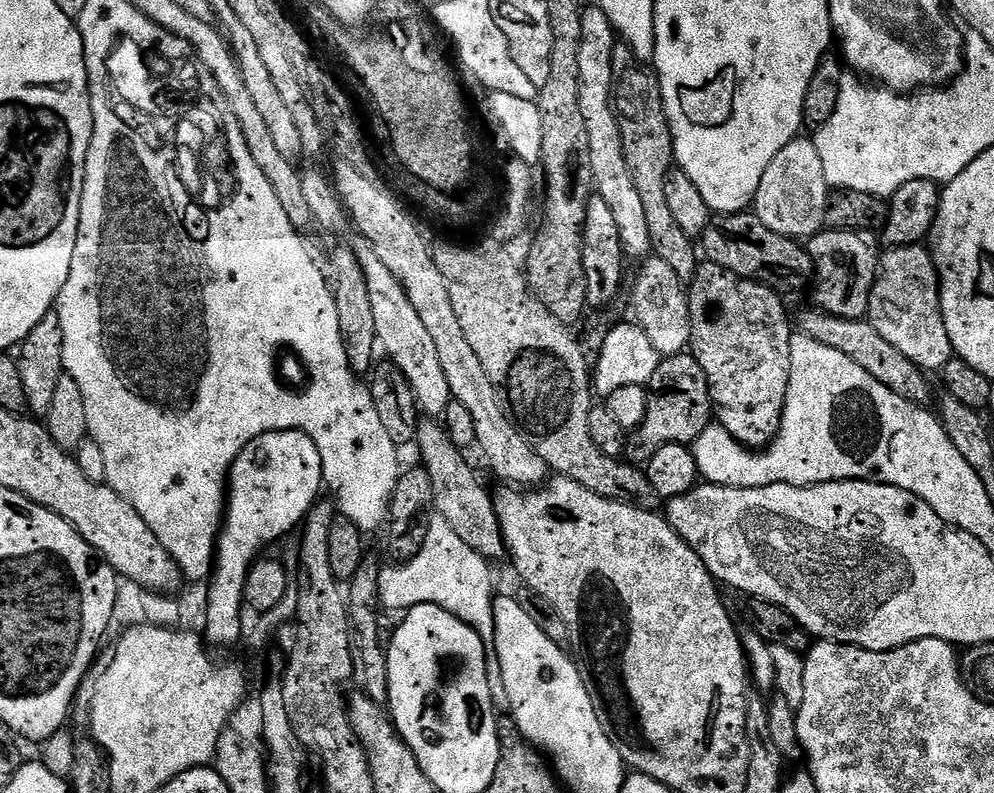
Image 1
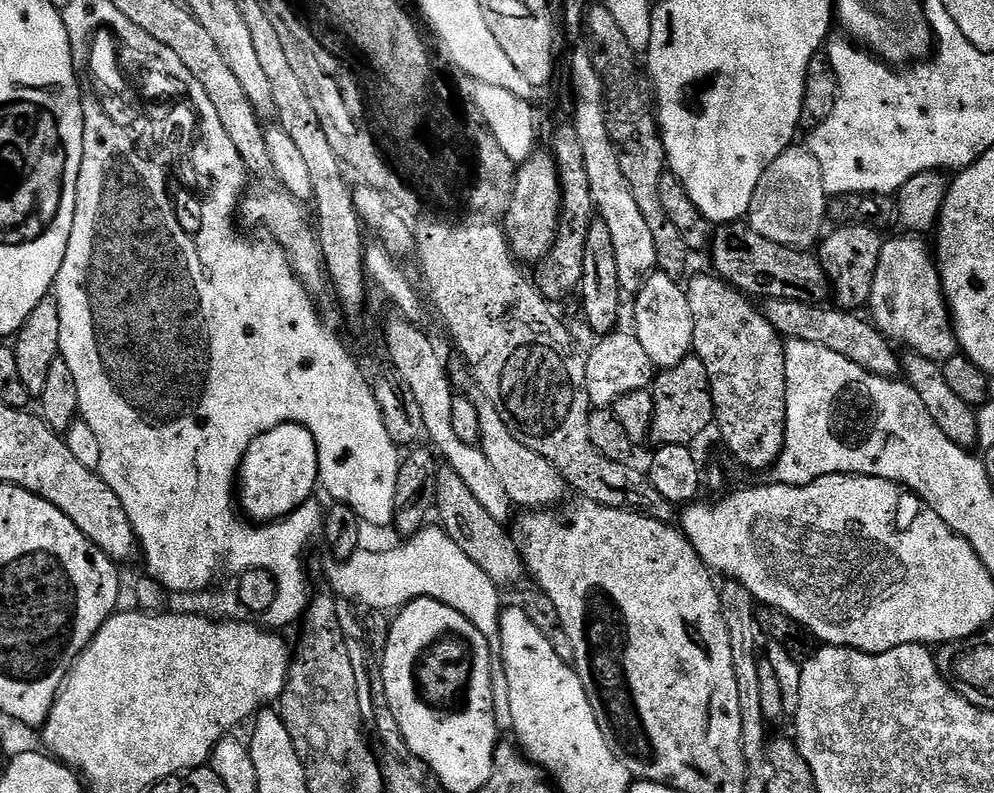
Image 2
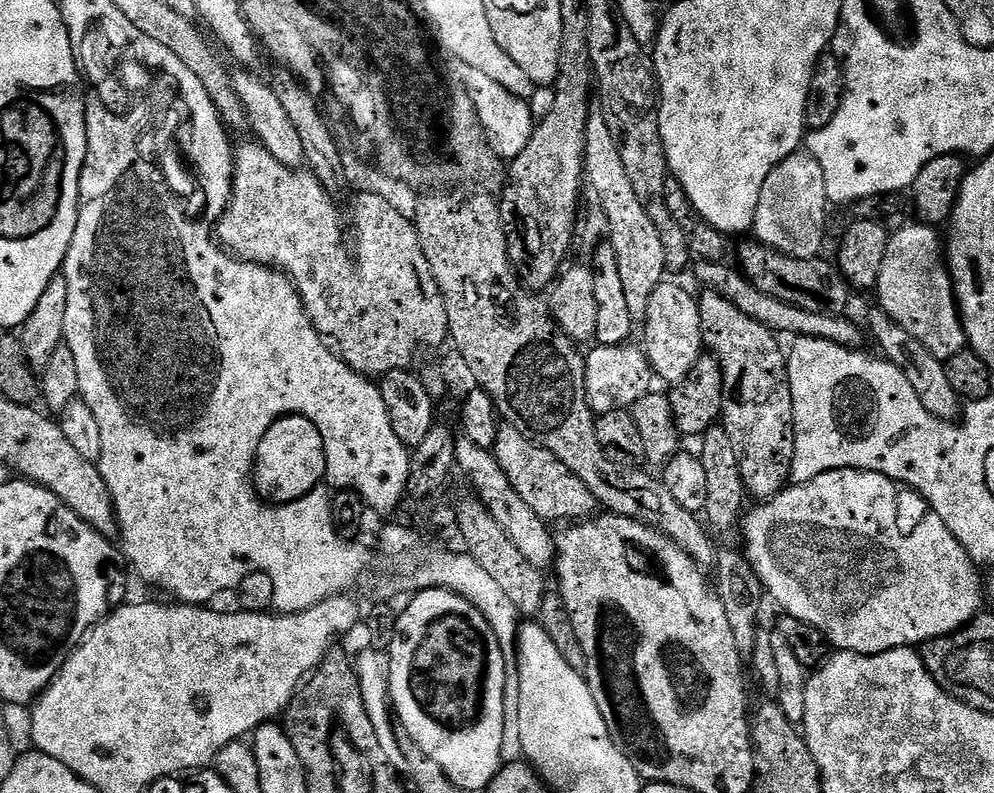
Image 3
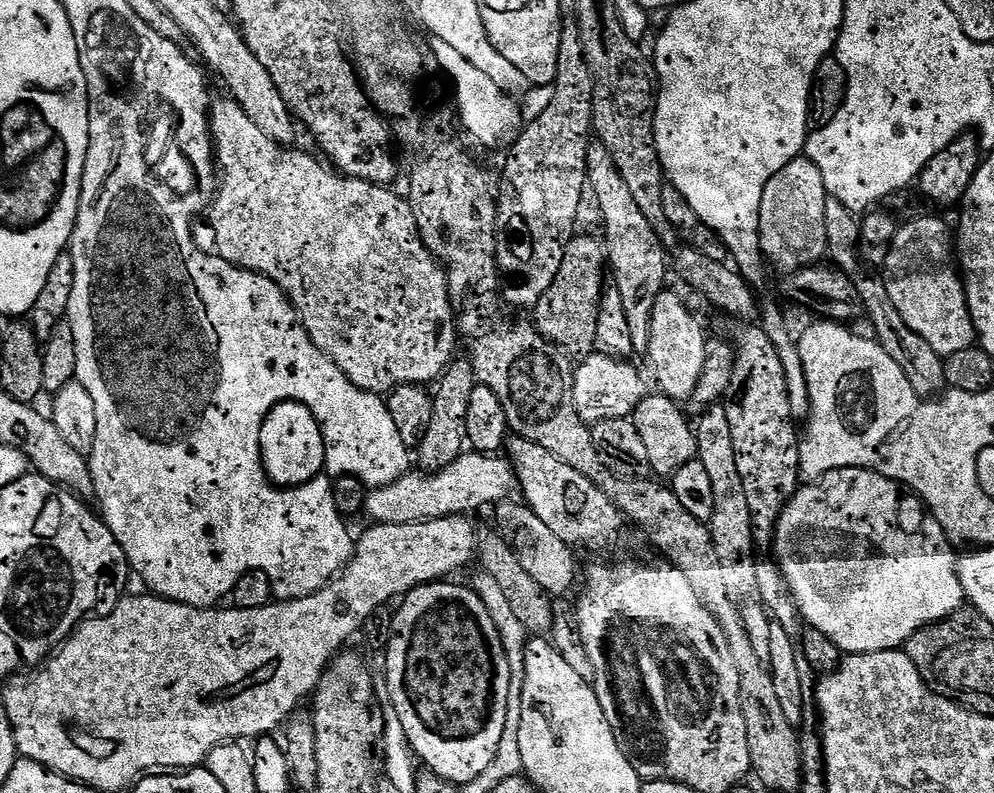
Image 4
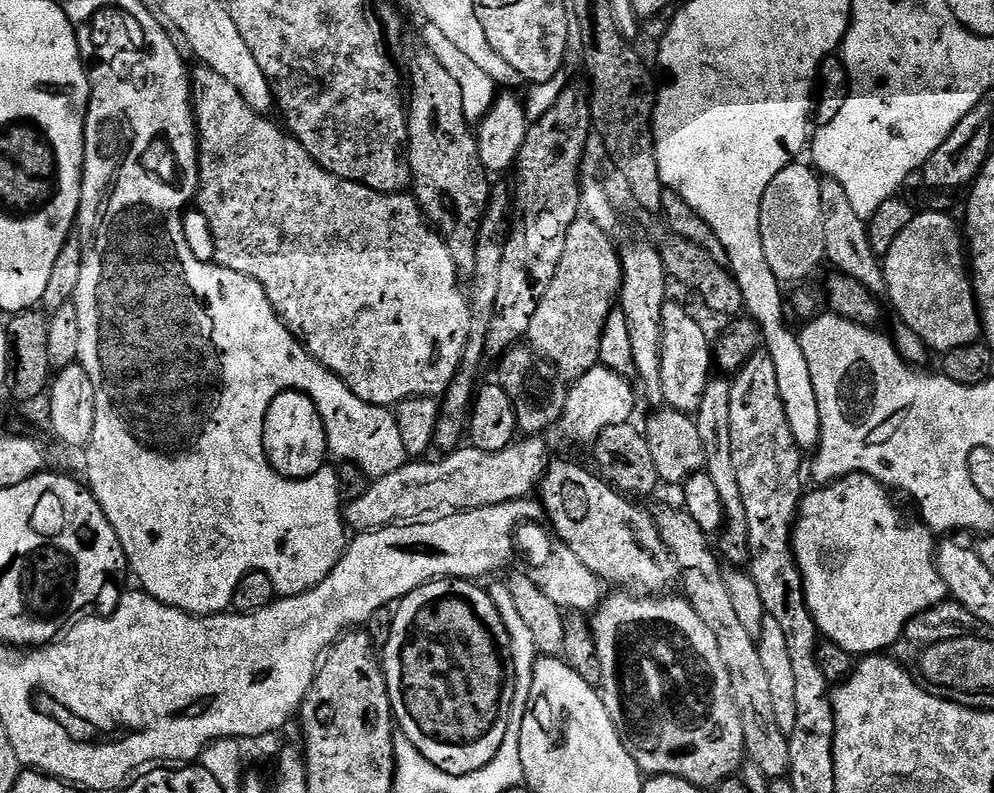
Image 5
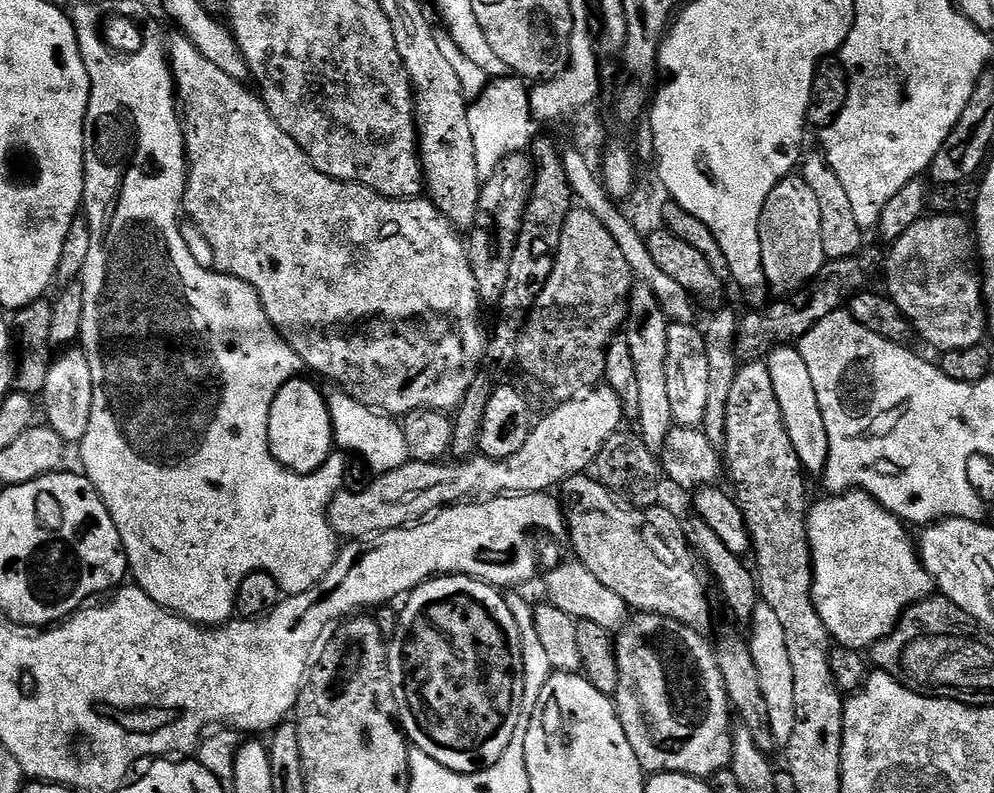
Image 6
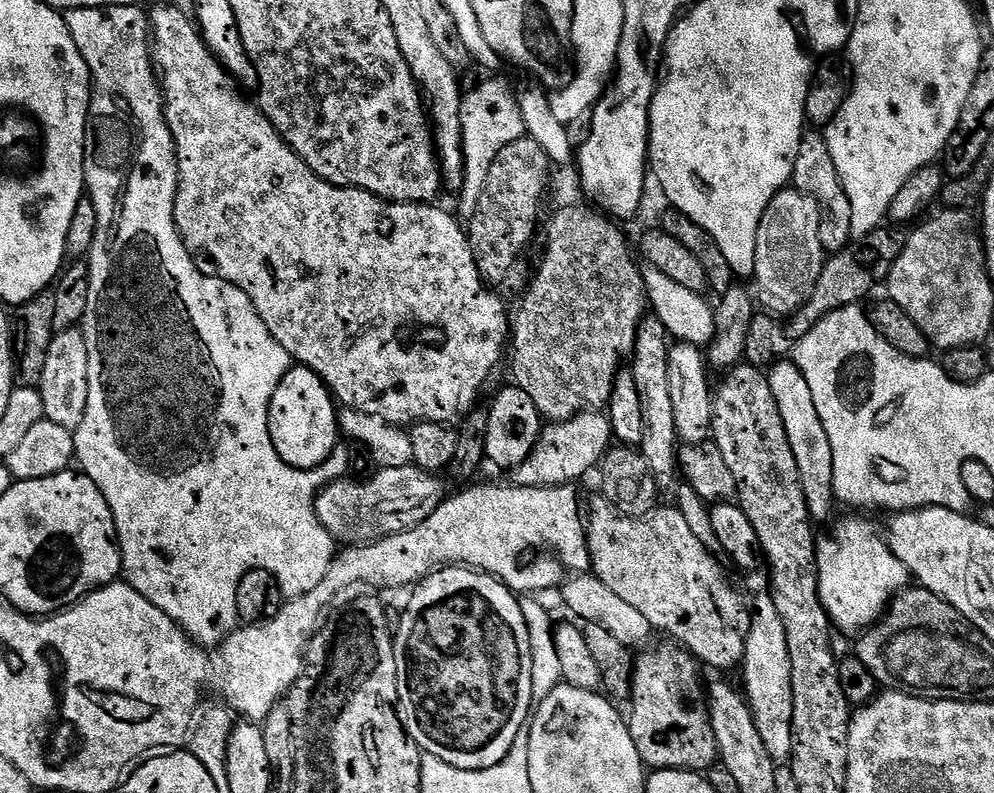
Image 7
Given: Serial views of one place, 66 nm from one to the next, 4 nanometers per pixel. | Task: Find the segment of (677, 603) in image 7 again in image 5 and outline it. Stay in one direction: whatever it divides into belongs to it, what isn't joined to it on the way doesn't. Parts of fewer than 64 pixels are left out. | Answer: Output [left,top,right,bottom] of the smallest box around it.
[538,459,678,594]

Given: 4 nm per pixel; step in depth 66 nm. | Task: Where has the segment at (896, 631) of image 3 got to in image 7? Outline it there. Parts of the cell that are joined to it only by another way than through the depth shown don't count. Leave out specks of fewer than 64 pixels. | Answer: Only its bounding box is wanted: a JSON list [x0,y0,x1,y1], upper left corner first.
[816,514,910,634]

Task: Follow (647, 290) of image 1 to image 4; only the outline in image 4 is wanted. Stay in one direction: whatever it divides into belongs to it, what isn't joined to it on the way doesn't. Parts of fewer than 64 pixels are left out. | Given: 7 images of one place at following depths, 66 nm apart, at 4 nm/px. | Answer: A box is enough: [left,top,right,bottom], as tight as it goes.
[646,292,706,402]

